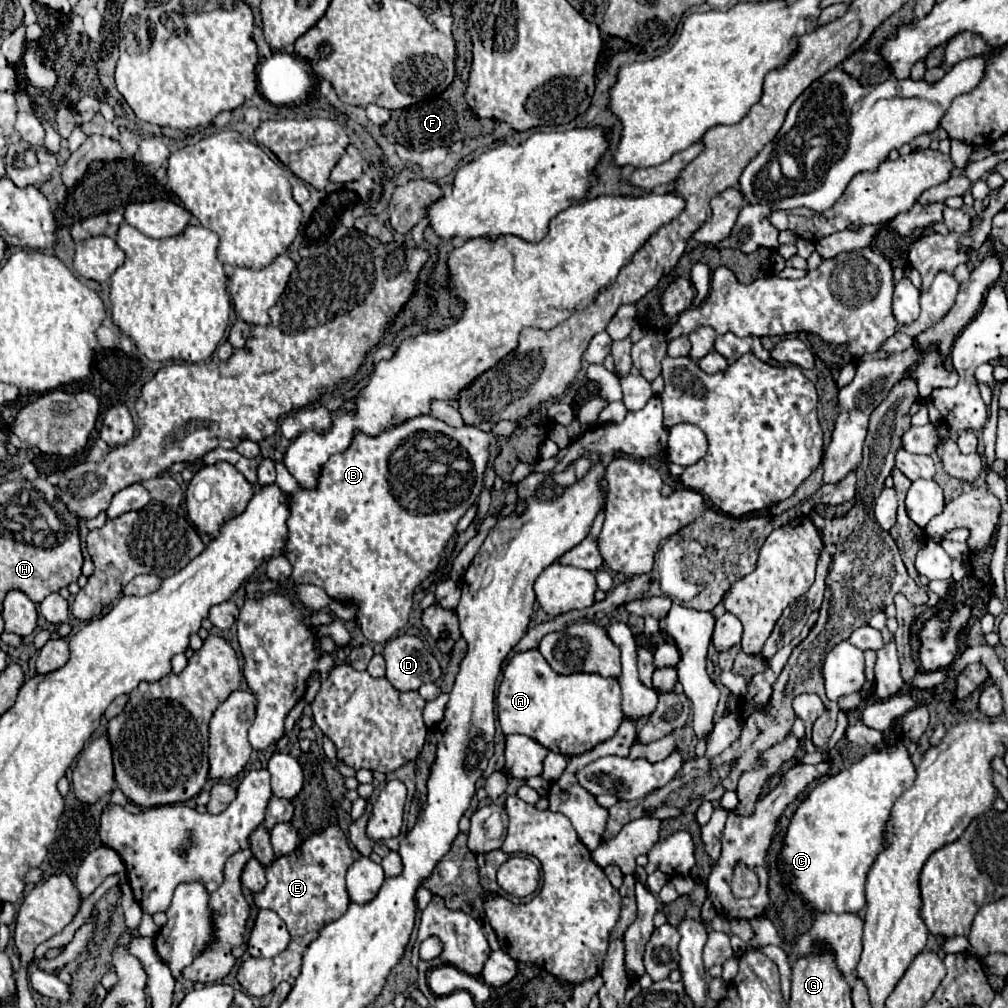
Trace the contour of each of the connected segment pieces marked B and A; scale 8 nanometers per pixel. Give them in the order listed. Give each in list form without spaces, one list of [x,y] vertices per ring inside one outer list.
[[[426,414],[426,416],[410,418],[410,420],[406,420],[406,422],[402,422],[402,424],[394,426],[390,430],[380,432],[378,436],[368,436],[364,432],[358,432],[344,452],[330,456],[330,460],[322,466],[320,476],[318,476],[318,484],[312,490],[302,488],[296,482],[296,478],[284,468],[284,464],[278,462],[276,464],[276,472],[278,472],[276,486],[288,498],[288,506],[290,506],[290,516],[288,516],[288,522],[286,522],[286,526],[288,526],[288,544],[286,544],[286,554],[284,556],[290,560],[290,564],[294,568],[292,580],[296,584],[320,586],[332,600],[354,604],[358,608],[358,626],[364,632],[364,636],[370,642],[388,642],[392,636],[398,634],[398,630],[402,630],[406,626],[408,614],[412,610],[412,596],[414,596],[416,586],[420,586],[420,582],[424,578],[428,578],[428,574],[432,574],[438,568],[438,564],[440,564],[440,560],[444,556],[446,544],[450,542],[450,538],[456,532],[458,520],[466,514],[470,504],[474,504],[478,500],[478,494],[482,492],[482,476],[484,476],[484,470],[486,470],[486,464],[488,464],[488,456],[490,456],[490,444],[496,440],[498,434],[512,434],[516,428],[518,428],[518,424],[508,422],[508,420],[506,422],[498,422],[488,432],[484,432],[480,428],[474,428],[474,426],[452,428],[446,422]]]
[[[538,650],[514,654],[498,692],[498,720],[504,734],[526,734],[562,756],[584,754],[614,736],[622,724],[622,692],[616,678],[576,672],[558,674]]]

